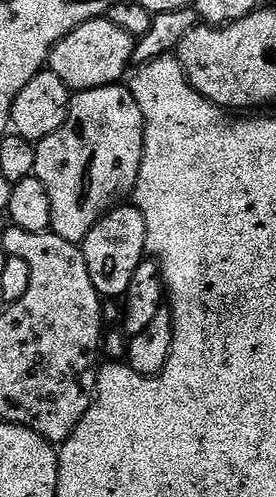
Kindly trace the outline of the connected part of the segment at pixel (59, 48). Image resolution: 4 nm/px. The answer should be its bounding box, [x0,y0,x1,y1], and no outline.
[48,18,135,93]

